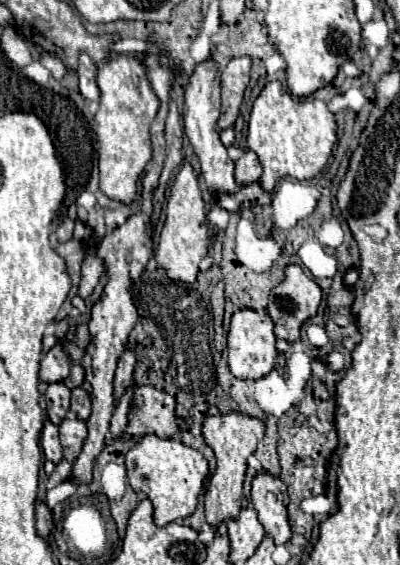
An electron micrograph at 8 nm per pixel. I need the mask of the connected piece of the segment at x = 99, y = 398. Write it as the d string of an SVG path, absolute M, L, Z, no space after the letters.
M146 55L144 63L148 65L148 77L152 83L152 89L156 91L158 99L160 99L160 109L158 115L150 127L150 135L152 135L152 159L146 165L144 177L142 177L142 203L140 203L140 211L136 211L134 215L130 215L126 219L124 225L116 227L110 235L102 237L96 249L98 259L104 261L106 267L106 275L108 275L108 283L100 295L100 299L94 303L92 307L92 319L90 319L90 345L86 347L86 353L82 357L82 369L86 371L86 381L90 381L92 385L92 413L86 419L88 425L88 439L82 447L82 453L78 455L78 459L74 461L74 471L72 471L72 479L76 483L90 483L92 481L92 463L94 459L102 453L104 443L106 443L106 431L110 427L110 417L114 413L114 371L116 371L116 361L122 355L128 335L132 331L132 327L138 321L138 311L134 307L132 301L132 283L136 279L140 279L140 275L146 269L146 263L152 259L154 249L152 249L152 237L148 233L148 227L152 223L152 193L158 187L158 177L162 173L164 167L164 159L166 159L166 139L164 139L164 123L166 123L166 115L168 115L168 101L170 101L170 87L172 87L172 79L176 75L176 69L170 65L170 71L162 69L160 63L152 57Z

